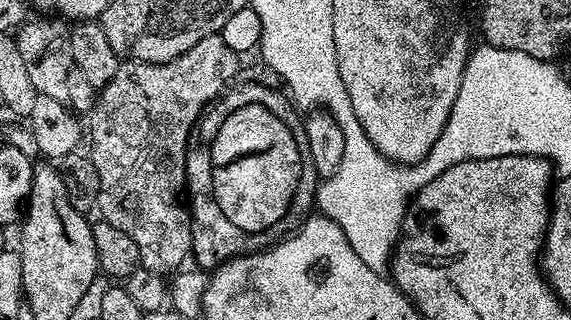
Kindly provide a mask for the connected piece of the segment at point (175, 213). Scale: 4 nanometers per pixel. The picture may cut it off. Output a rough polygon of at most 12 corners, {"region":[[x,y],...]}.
{"region":[[240,55],[120,61],[89,115],[102,221],[191,258],[187,147]]}

